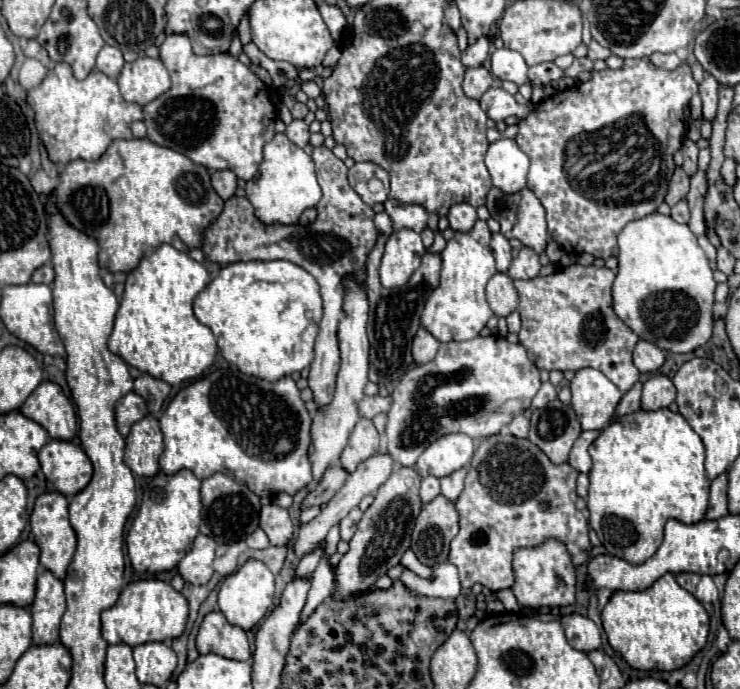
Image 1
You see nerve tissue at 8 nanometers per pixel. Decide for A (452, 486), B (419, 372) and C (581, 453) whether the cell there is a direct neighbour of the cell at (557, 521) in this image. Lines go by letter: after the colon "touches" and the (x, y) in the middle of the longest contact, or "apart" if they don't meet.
A: touches (463, 485)
B: touches (490, 436)
C: touches (573, 467)

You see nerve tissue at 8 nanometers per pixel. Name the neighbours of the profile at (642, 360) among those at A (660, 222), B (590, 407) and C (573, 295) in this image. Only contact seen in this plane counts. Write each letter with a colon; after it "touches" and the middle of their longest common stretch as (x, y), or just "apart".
A: touches (653, 344)
B: apart
C: touches (632, 358)

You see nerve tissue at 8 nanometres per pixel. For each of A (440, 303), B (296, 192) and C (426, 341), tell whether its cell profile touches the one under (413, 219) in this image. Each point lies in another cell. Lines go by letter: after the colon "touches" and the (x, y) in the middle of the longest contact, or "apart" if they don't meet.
A: apart
B: apart
C: apart

